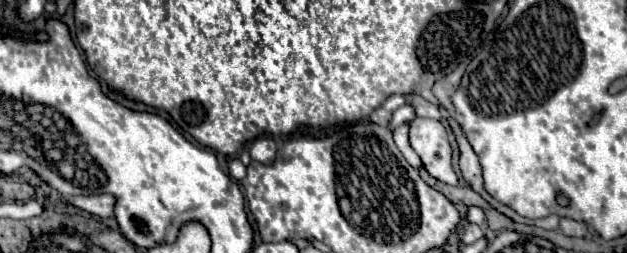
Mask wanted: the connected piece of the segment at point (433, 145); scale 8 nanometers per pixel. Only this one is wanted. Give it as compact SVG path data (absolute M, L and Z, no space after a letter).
M415 118L411 122L411 146L419 154L427 172L445 182L457 184L457 174L451 166L451 146L447 138L447 130L439 120L429 118Z

